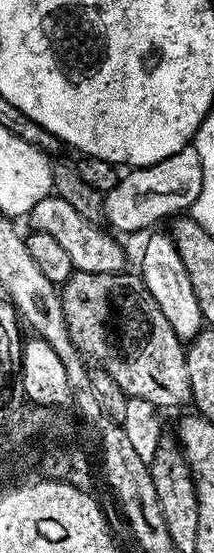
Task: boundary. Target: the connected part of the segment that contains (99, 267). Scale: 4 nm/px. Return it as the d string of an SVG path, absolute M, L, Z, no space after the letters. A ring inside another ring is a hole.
M58 196L42 198L30 212L31 230L49 232L53 240L58 240L69 252L69 260L73 260L75 270L81 273L124 273L127 254L118 242L114 233L108 232L102 225L83 218L69 200L61 200ZM107 233L107 234L106 234ZM115 237L115 238L114 238Z

